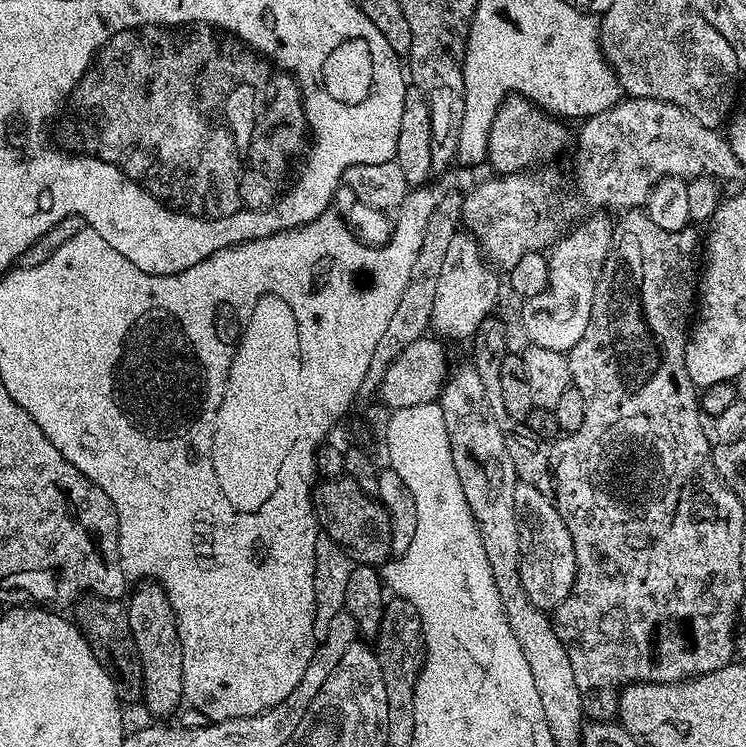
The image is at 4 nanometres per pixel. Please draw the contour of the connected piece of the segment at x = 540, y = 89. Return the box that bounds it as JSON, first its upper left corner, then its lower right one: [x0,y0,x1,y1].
[456,8,622,166]

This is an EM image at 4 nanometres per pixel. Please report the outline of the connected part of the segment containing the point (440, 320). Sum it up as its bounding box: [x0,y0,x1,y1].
[432,230,501,341]

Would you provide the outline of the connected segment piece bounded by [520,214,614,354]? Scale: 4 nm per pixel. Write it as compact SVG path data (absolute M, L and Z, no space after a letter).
M608 214L588 215L592 216L586 217L573 232L565 231L551 249L547 257L549 282L545 291L523 301L520 320L524 323L524 332L532 344L546 346L546 350L571 352L582 334L586 334L590 322L595 287L611 249L614 220Z

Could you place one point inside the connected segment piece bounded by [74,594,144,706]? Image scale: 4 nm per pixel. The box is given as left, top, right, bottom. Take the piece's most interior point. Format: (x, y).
(105, 624)

